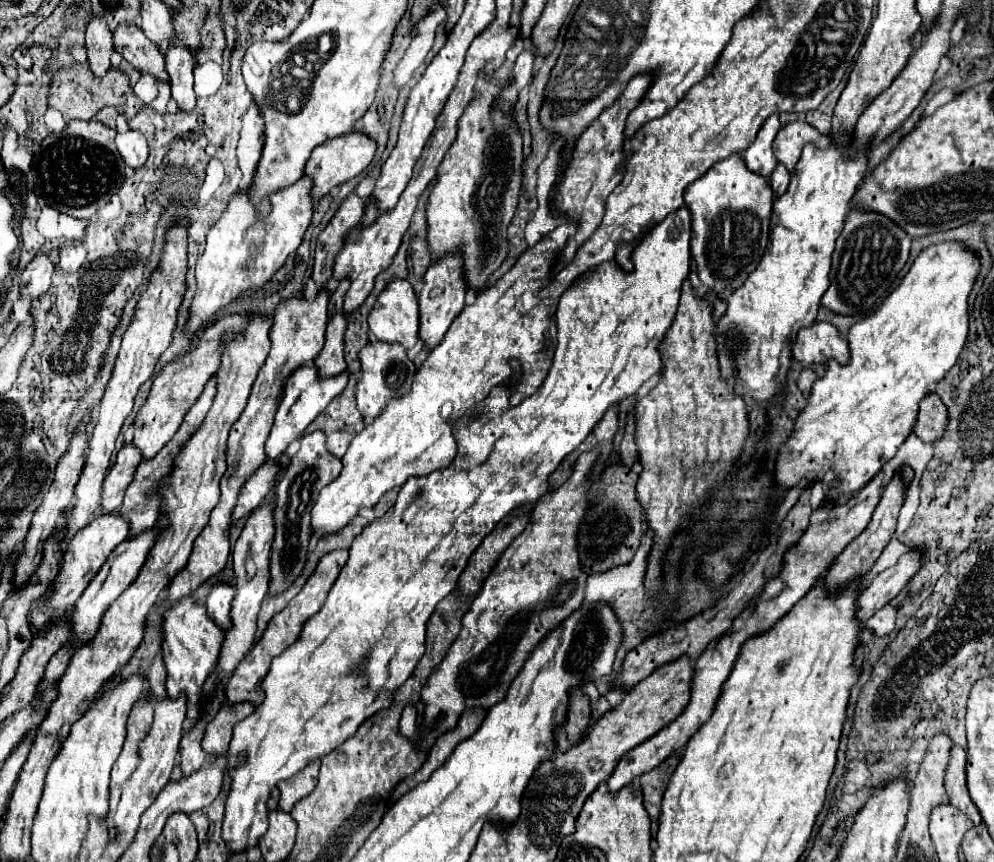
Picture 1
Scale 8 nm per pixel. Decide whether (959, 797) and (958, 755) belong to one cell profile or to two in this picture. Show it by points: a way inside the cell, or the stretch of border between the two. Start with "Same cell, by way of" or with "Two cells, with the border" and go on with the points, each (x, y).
Same cell, by way of (959, 776)

